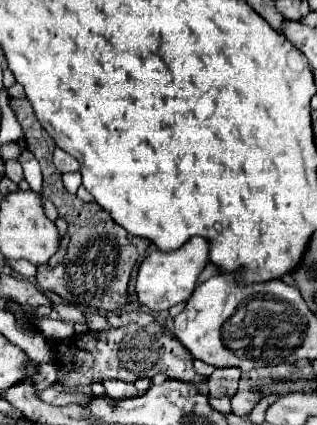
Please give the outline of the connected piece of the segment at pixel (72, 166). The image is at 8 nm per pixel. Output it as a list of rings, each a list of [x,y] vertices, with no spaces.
[[[56,147],[56,169],[60,171],[60,173],[68,173],[68,171],[78,171],[78,161],[72,157],[72,155],[68,155],[66,151],[62,151],[60,147]]]

